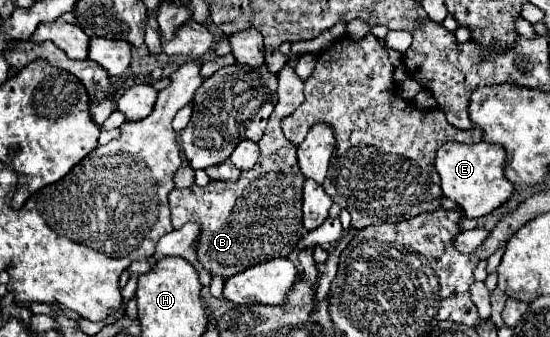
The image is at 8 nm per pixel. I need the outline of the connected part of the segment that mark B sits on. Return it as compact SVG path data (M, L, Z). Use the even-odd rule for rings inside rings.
M292 54L286 66L278 72L278 102L268 118L264 136L258 142L260 160L256 166L244 170L236 182L210 180L206 186L192 184L182 190L174 188L168 194L172 226L182 226L186 222L200 224L196 258L212 276L220 276L222 280L272 258L288 258L308 234L302 226L302 186L306 178L296 162L296 146L280 128L280 120L304 102L304 82L294 72L300 56L302 54Z

